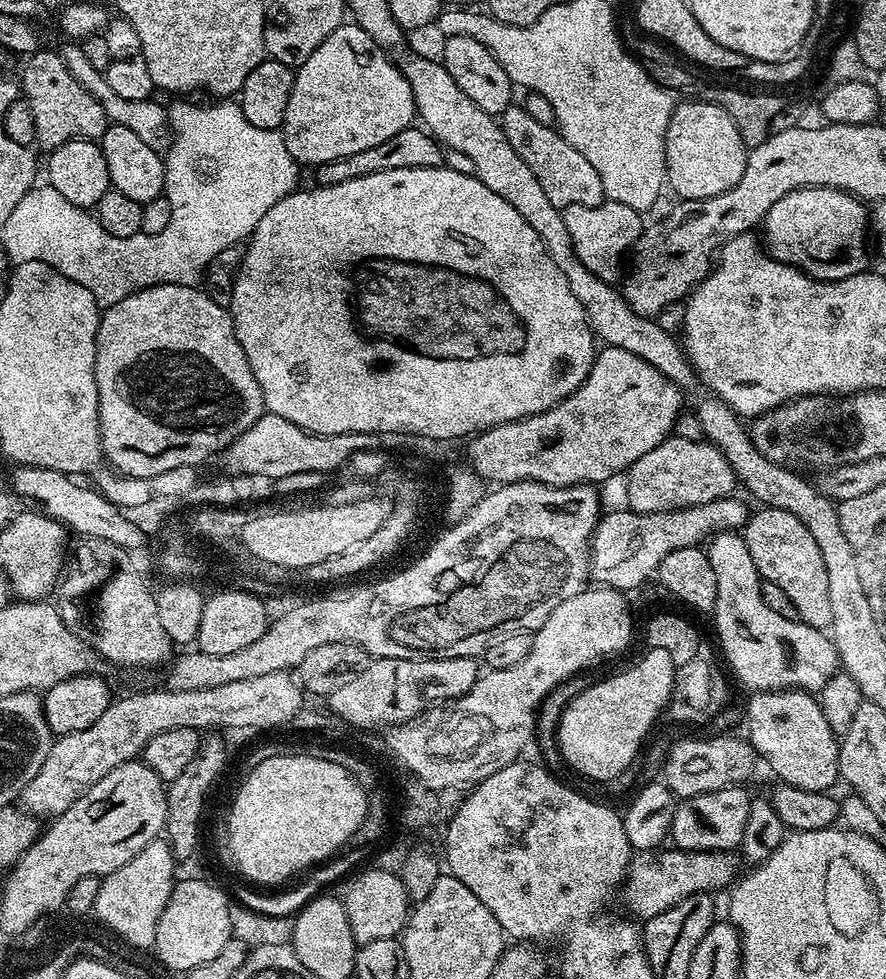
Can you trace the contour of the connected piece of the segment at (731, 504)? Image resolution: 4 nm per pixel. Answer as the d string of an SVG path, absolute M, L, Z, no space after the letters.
M724 496L721 500L714 502L706 502L699 504L693 508L675 508L673 512L633 512L631 510L623 510L624 512L612 512L609 514L601 515L599 524L592 532L592 555L590 557L590 576L597 585L607 586L609 588L619 588L621 590L635 590L641 584L649 579L659 569L662 558L666 558L666 554L674 554L674 550L682 550L683 548L694 548L703 545L705 542L712 539L717 532L731 532L733 530L743 529L749 515L749 509L744 509L744 504L740 500L736 500L732 496Z

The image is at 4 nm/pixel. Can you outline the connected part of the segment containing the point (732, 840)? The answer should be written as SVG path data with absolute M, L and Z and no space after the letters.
M744 786L716 788L712 792L681 799L672 819L671 843L683 852L719 852L735 849L743 836L743 827L746 826L753 799L746 789Z

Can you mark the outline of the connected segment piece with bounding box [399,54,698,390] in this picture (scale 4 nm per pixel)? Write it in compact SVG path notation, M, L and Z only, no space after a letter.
M406 55L404 64L399 65L400 73L410 82L410 90L414 94L414 106L419 123L431 132L445 149L461 152L474 162L474 175L498 198L506 198L526 222L542 238L542 246L554 258L554 266L562 270L566 283L574 298L582 306L593 333L604 339L603 343L610 348L626 350L654 366L654 370L661 372L666 379L681 390L697 387L698 377L692 369L688 357L684 355L681 341L676 340L663 328L659 319L650 316L639 316L634 309L624 301L623 291L615 283L598 278L582 266L578 254L574 254L574 246L570 242L570 233L566 231L564 213L546 198L538 178L534 178L534 170L518 158L518 150L506 142L506 134L500 129L497 117L486 114L486 110L474 106L470 98L458 88L458 83L450 76L444 65L434 60Z

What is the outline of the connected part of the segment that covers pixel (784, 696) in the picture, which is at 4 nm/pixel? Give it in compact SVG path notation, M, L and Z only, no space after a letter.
M777 690L774 692L753 691L748 700L748 732L746 739L756 749L757 757L768 763L768 768L777 781L802 790L828 792L840 780L840 745L826 717L820 709L819 699L803 690Z

